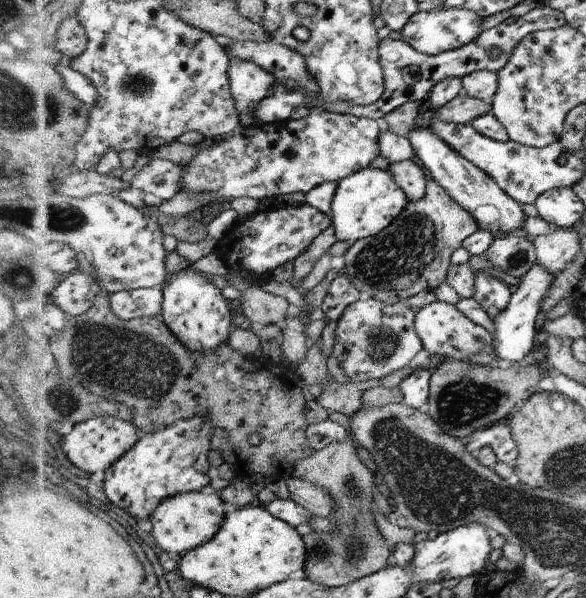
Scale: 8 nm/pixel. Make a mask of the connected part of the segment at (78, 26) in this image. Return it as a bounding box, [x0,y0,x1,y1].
[56,17,90,62]

